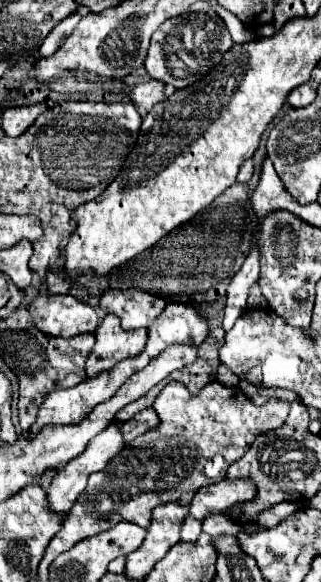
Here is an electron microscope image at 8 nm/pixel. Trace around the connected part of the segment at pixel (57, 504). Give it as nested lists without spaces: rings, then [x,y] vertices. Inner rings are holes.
[[[114,421],[110,427],[106,427],[106,431],[102,431],[100,435],[96,435],[96,437],[88,443],[86,451],[84,451],[82,455],[78,455],[78,459],[72,459],[66,467],[62,467],[62,471],[56,471],[56,475],[54,475],[54,479],[52,479],[52,483],[50,483],[50,489],[46,491],[50,511],[54,511],[54,513],[66,517],[68,511],[72,509],[74,501],[78,499],[78,495],[86,489],[88,477],[90,477],[92,473],[96,473],[96,471],[102,471],[102,469],[110,463],[110,459],[112,459],[114,455],[118,455],[118,451],[122,451],[122,447],[124,447],[124,443],[122,443],[122,435],[120,435],[120,423]]]

